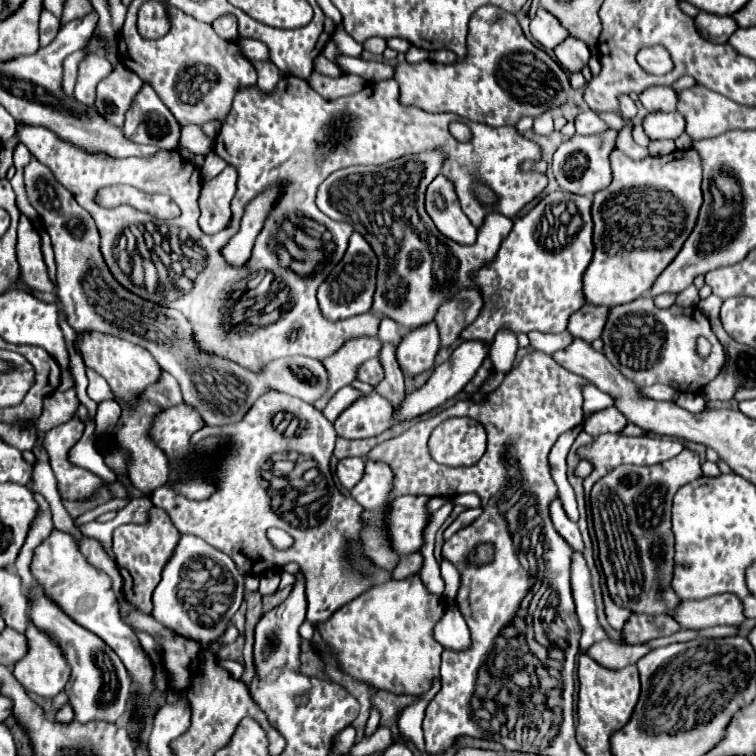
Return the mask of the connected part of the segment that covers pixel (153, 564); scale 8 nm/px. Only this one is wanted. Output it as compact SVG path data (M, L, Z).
M152 506L148 512L148 522L144 524L122 524L114 530L114 554L118 570L124 578L124 598L134 604L138 610L150 614L152 612L152 592L160 582L160 574L164 570L164 564L172 558L172 552L176 550L176 544L180 540L180 532L172 524L170 516L162 510Z

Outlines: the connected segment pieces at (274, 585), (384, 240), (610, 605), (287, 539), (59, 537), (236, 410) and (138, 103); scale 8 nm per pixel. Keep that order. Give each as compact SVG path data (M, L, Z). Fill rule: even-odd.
M276 570L276 574L264 574L260 576L260 594L274 594L278 590L280 584L280 571Z
M434 150L402 156L384 166L350 166L330 174L318 188L318 208L332 220L352 224L372 244L380 260L372 312L392 318L404 332L430 324L436 308L456 296L456 292L464 288L478 290L472 274L496 258L500 242L512 230L510 218L490 212L484 226L478 228L478 240L472 246L456 244L436 232L424 210L424 192L438 174L440 164L442 156Z
M604 600L604 612L606 612L606 618L608 618L608 624L612 628L622 628L624 622L630 618L630 610L624 610L624 608L618 608L612 600Z
M270 528L267 532L267 536L273 546L276 546L278 549L288 548L294 542L293 538L288 533L277 528Z
M54 528L52 534L34 548L30 570L44 592L48 592L48 596L52 596L52 600L56 600L60 608L64 608L66 616L70 616L76 624L84 626L92 634L100 636L120 656L132 678L154 676L148 654L142 650L136 634L122 622L118 614L118 600L112 592L110 576L88 564L88 560L78 550L78 542L68 532L60 532Z
M30 160L30 164L24 168L24 186L26 186L28 202L36 208L46 232L52 238L56 264L58 264L58 296L62 300L62 310L66 312L68 324L76 332L82 332L82 330L106 332L112 336L120 336L132 344L146 348L148 352L152 352L152 356L158 360L158 364L162 368L168 368L168 372L178 380L184 402L188 406L192 406L202 416L206 426L226 426L226 424L240 422L244 418L244 414L250 410L250 406L254 404L254 400L262 392L266 392L268 384L270 384L270 388L286 392L286 394L296 396L296 398L302 398L308 404L314 404L318 400L318 396L324 396L324 392L328 392L328 372L326 372L324 364L320 360L314 360L314 358L306 358L306 356L278 358L278 360L270 362L262 374L252 374L250 370L238 366L236 362L230 362L230 360L224 360L220 356L202 352L196 346L196 342L192 340L192 326L188 324L188 320L178 310L170 310L170 308L158 306L150 300L136 296L134 292L126 290L112 276L112 272L104 264L104 258L100 252L100 232L98 232L92 216L84 208L80 208L80 204L76 204L74 196L52 176L52 172L44 164L40 164L38 160Z
M144 84L126 112L124 134L138 144L152 144L160 150L182 150L186 158L194 158L192 152L180 146L180 124L168 112L156 92Z

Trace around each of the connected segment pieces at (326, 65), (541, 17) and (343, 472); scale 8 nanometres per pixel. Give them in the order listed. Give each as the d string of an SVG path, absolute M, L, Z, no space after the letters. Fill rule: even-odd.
M322 54L318 55L313 61L314 70L321 74L331 77L339 76L338 66L327 60Z
M538 8L534 20L530 22L530 34L546 52L554 50L558 44L562 44L570 36L570 32L562 28L558 18L546 12L544 8Z
M344 458L338 462L336 474L338 474L342 486L350 490L364 476L364 460L362 458Z

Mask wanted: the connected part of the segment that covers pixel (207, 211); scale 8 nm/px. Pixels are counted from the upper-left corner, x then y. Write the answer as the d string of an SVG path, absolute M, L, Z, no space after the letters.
M224 168L214 180L206 182L200 196L200 228L208 234L220 232L230 224L230 202L236 194L236 168Z

